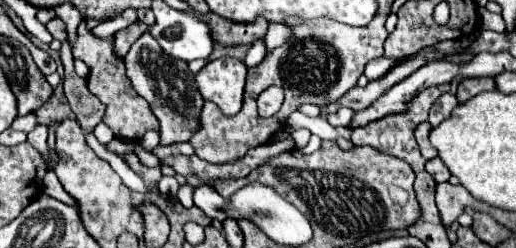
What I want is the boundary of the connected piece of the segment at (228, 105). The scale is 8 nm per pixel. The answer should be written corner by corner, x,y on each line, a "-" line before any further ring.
222,57
196,75
196,85
202,97
216,103
224,115
236,115
242,109
244,79
246,65
234,57

